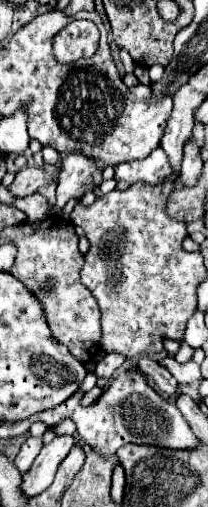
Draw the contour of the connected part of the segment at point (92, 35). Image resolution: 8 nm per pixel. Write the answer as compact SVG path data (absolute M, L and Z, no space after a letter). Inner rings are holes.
M73 21L55 39L53 53L57 61L69 63L81 57L91 57L99 45L99 31L93 21Z

